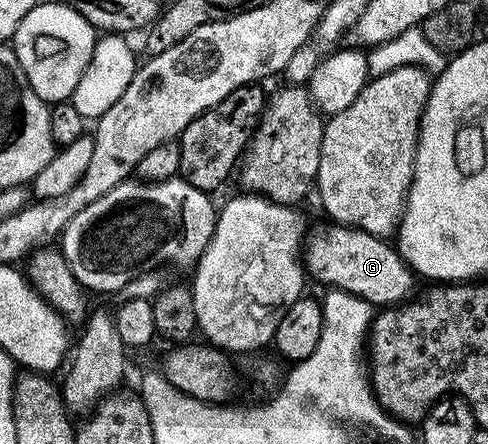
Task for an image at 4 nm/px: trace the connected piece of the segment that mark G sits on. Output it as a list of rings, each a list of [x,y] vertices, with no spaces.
[[[330,225],[315,231],[305,243],[305,271],[323,287],[337,288],[364,299],[375,309],[398,305],[412,294],[417,276],[386,238],[370,235],[356,227]]]

